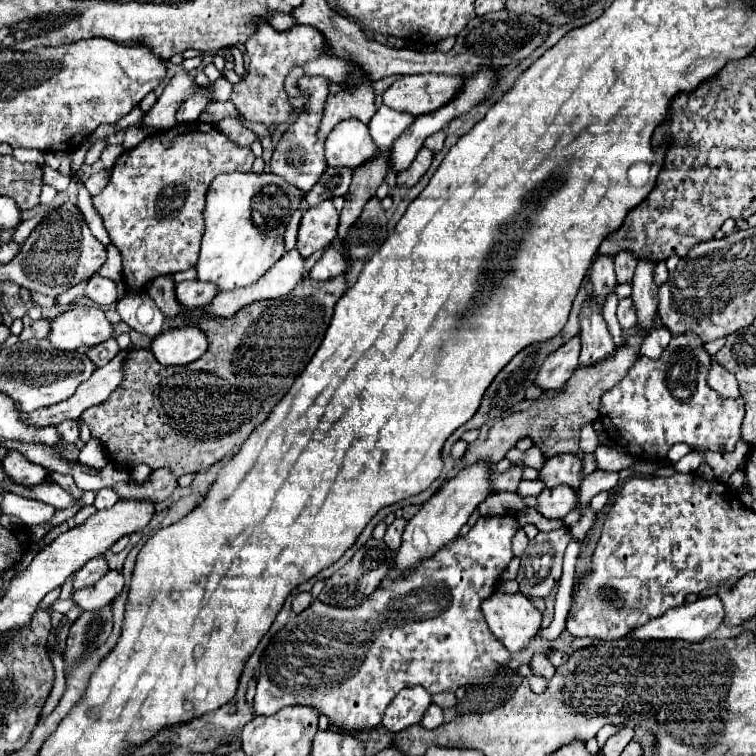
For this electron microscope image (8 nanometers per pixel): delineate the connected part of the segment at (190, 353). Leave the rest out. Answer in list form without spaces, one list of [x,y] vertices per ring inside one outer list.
[[[194,325],[170,327],[152,339],[150,349],[162,365],[186,365],[206,353],[208,339]]]

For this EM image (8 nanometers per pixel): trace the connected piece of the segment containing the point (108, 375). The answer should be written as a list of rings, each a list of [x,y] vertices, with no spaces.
[[[120,351],[112,363],[106,363],[104,367],[96,369],[92,373],[92,377],[88,381],[84,381],[76,393],[64,401],[60,401],[58,405],[52,407],[42,407],[30,413],[24,413],[24,419],[28,419],[28,423],[36,423],[40,427],[48,427],[48,425],[58,425],[66,419],[76,421],[80,417],[82,411],[86,411],[92,405],[102,403],[104,399],[110,397],[110,393],[120,385],[120,379],[124,377],[122,373],[122,365],[124,365],[124,357],[128,351]]]

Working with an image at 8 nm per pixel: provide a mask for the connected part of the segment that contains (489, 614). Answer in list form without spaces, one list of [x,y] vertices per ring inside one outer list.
[[[496,591],[482,603],[482,611],[492,635],[510,651],[520,653],[536,637],[542,613],[526,595]]]

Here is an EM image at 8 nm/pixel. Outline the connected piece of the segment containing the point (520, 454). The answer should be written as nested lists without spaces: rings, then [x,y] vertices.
[[[514,447],[508,451],[506,457],[516,465],[524,465],[524,467],[532,467],[532,469],[540,469],[544,465],[544,457],[542,457],[542,451],[538,447],[530,447],[528,451],[518,451]]]

